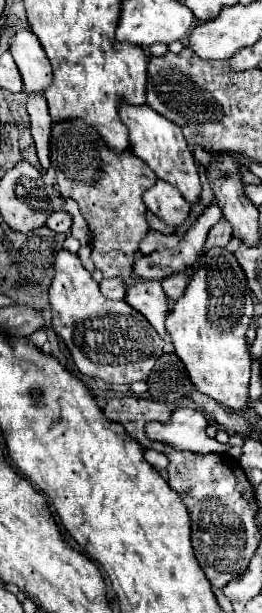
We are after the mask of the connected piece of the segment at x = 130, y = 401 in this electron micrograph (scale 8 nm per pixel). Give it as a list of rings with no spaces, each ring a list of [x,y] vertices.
[[[124,395],[124,397],[108,399],[104,407],[104,415],[110,421],[122,423],[124,429],[140,443],[140,441],[150,441],[146,437],[146,425],[150,421],[160,421],[160,423],[168,421],[170,407],[166,403],[158,403],[152,399]]]

